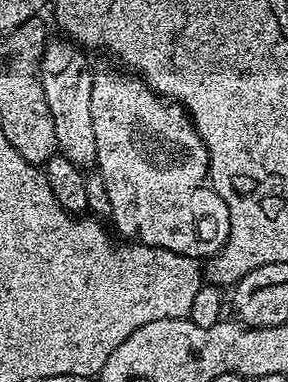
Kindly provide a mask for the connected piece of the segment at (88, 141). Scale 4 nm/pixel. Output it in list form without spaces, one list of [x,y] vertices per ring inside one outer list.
[[[50,40],[45,44],[41,58],[43,97],[47,101],[47,109],[51,109],[58,152],[77,166],[89,167],[97,159],[95,129],[91,122],[91,85],[94,74],[89,69],[86,52],[70,40],[62,40]]]

